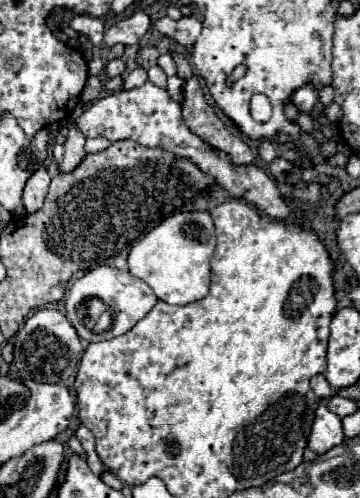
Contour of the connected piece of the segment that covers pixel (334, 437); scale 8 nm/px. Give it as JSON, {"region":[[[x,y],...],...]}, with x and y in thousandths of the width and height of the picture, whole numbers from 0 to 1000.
{"region":[[[889,811],[878,823],[878,839],[867,851],[867,867],[856,880],[856,900],[872,904],[878,912],[900,912],[906,904],[939,896],[956,888],[956,867],[950,867],[950,847],[933,831],[922,831],[906,811]]]}

